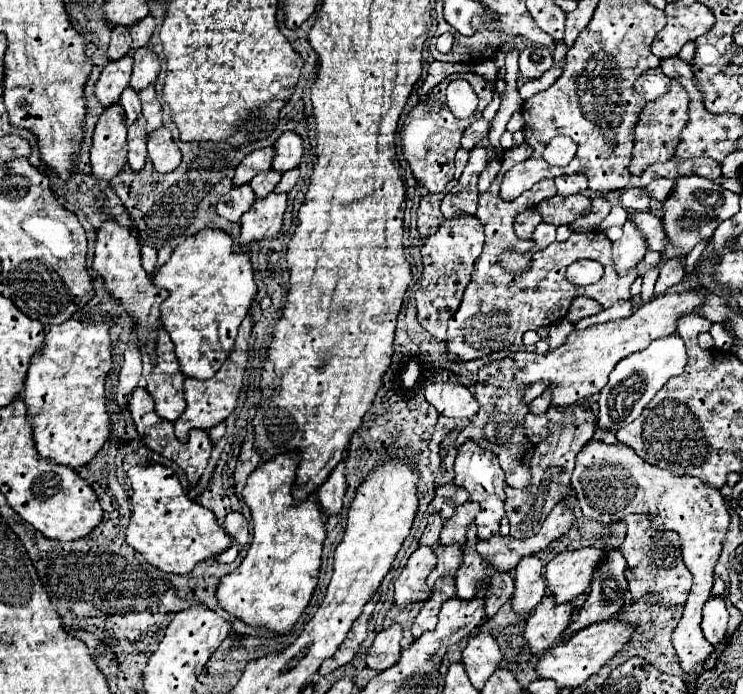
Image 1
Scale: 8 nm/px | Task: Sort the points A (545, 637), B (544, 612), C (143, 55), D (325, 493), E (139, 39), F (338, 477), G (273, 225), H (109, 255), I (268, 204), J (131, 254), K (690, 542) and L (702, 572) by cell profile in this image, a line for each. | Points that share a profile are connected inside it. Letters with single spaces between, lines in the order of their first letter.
A B
C
D F
E
G I
H J
K L

